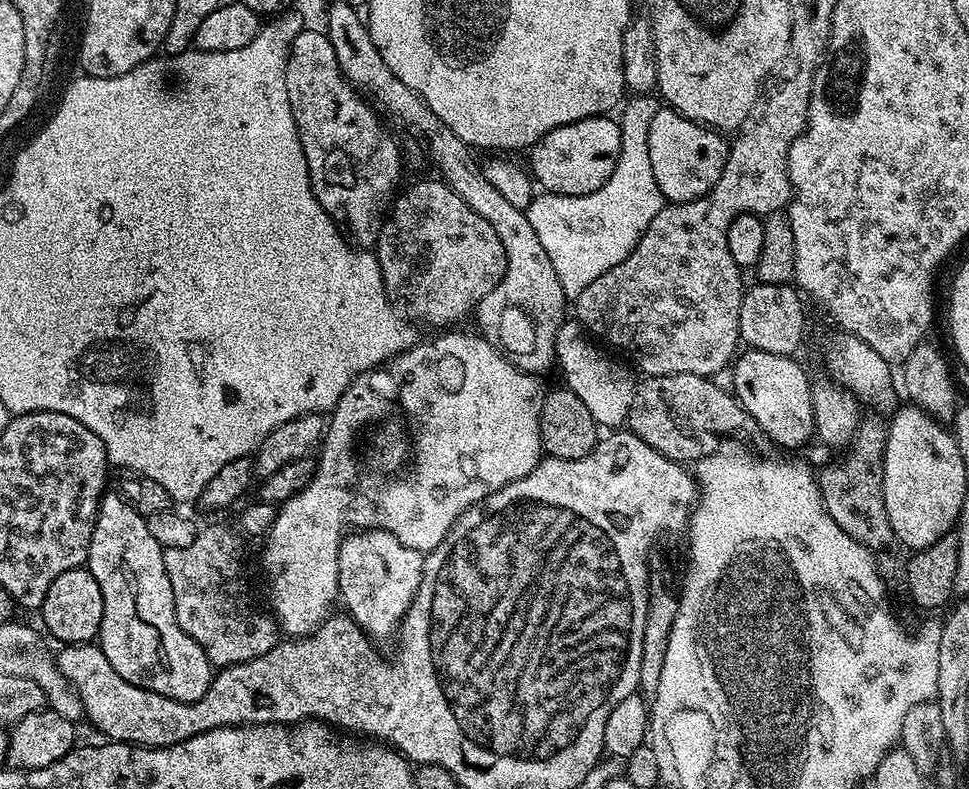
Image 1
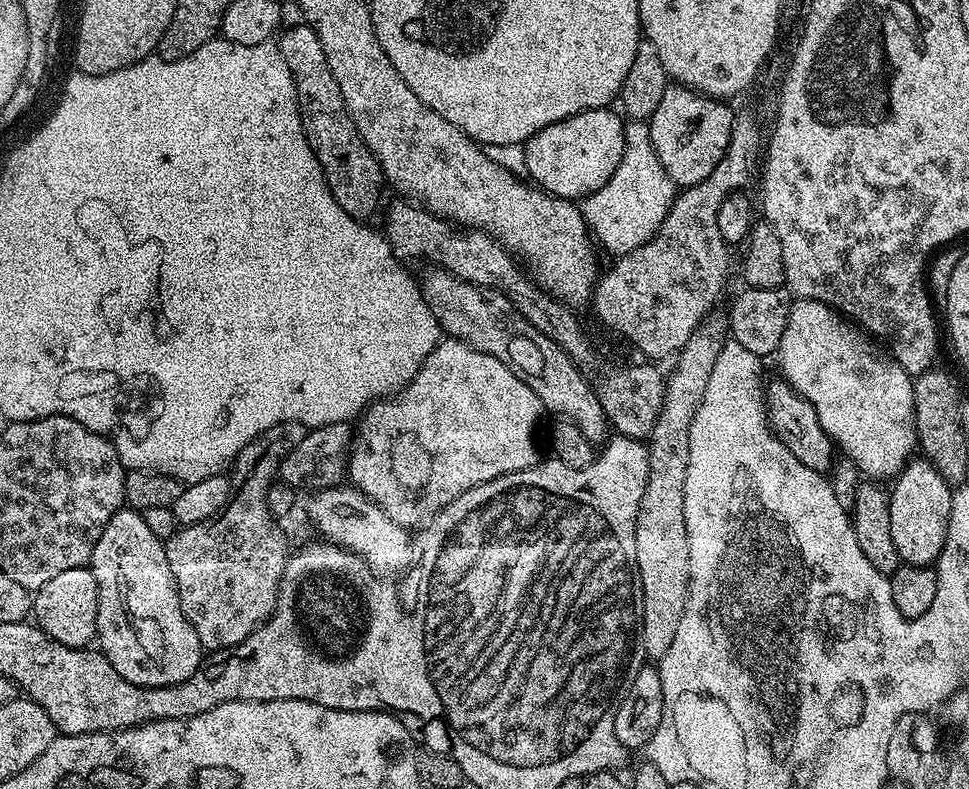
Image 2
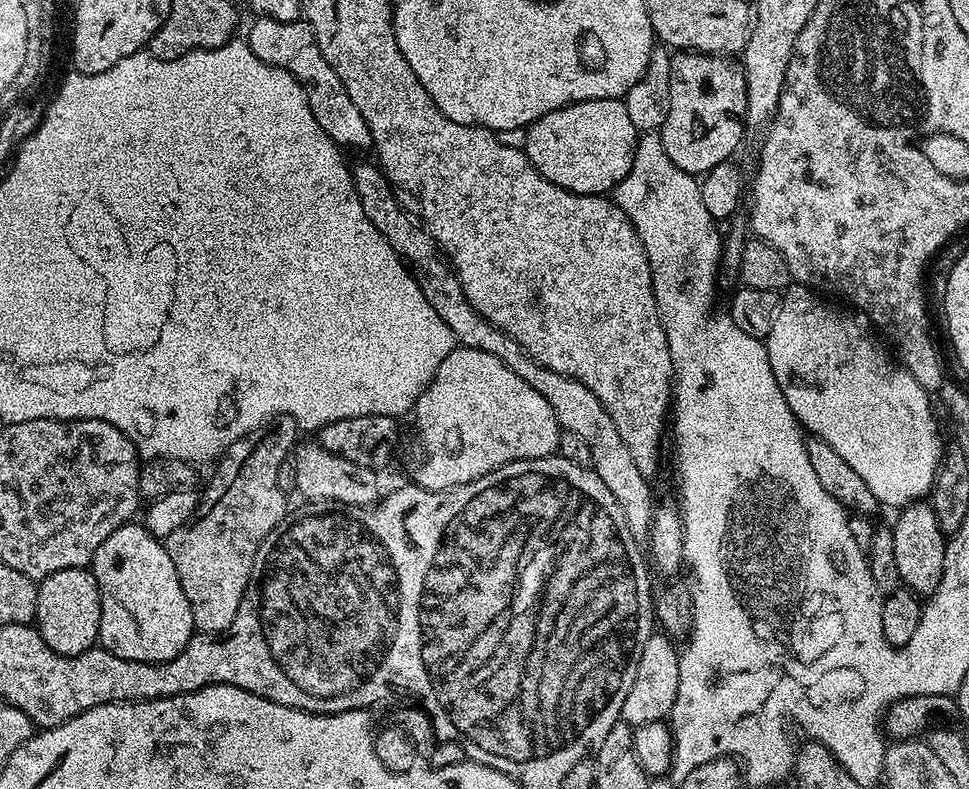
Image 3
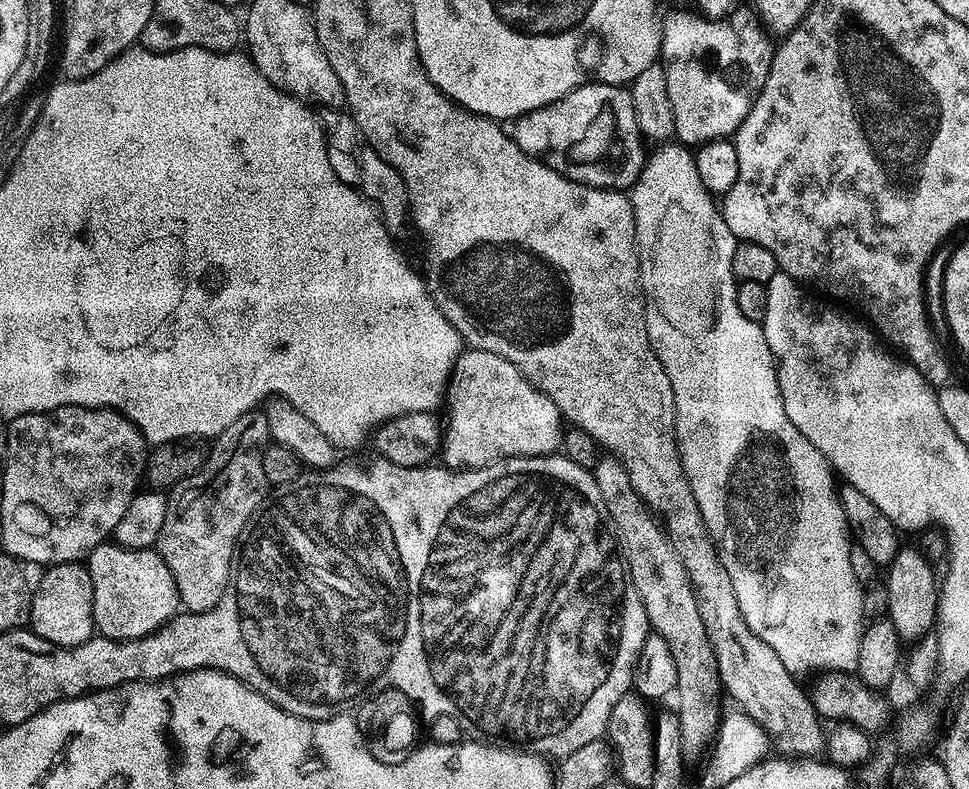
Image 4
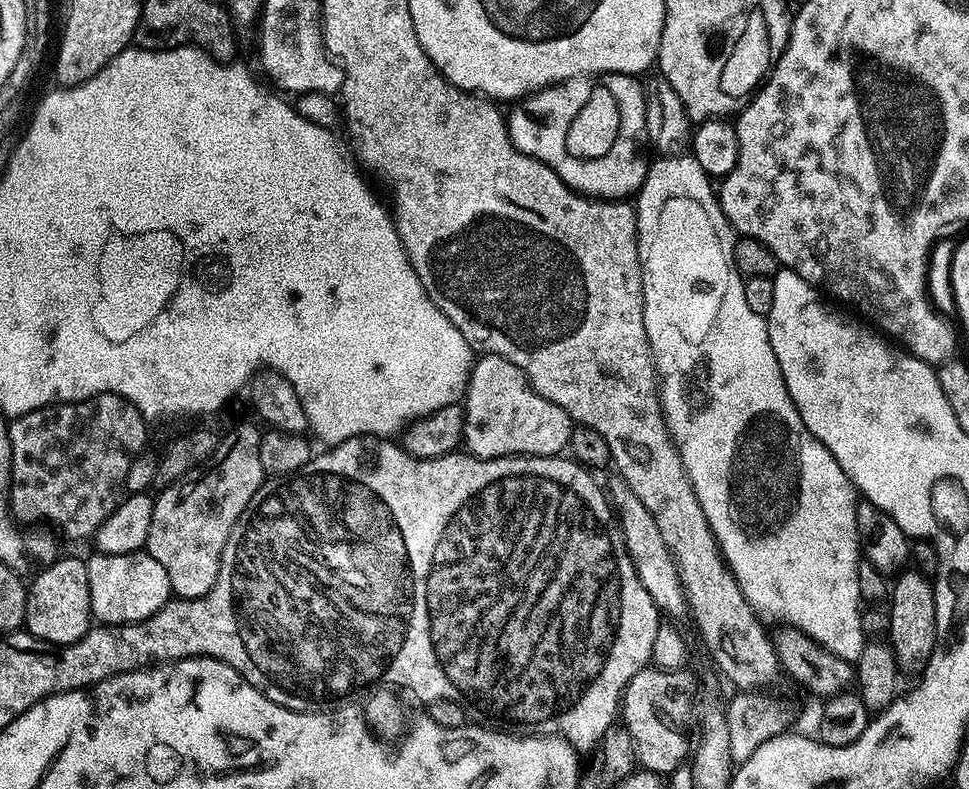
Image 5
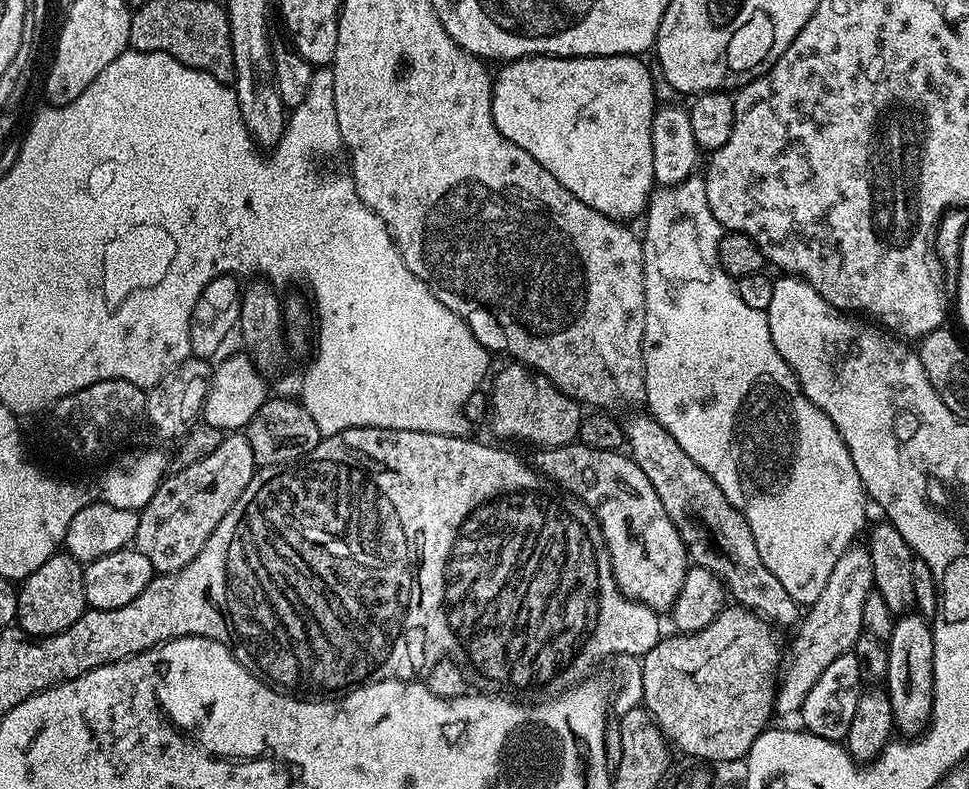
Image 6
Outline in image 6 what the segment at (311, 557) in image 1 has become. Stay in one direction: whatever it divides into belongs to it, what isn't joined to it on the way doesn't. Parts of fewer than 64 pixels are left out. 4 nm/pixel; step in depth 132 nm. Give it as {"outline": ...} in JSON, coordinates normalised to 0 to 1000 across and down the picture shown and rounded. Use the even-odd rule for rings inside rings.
{"outline":[[[541,464],[528,465],[533,466],[518,468],[508,487],[506,535],[508,532],[509,545],[516,553],[534,553],[557,563],[553,565],[558,569],[591,561],[599,550],[600,513],[571,489],[566,478],[550,474]]]}

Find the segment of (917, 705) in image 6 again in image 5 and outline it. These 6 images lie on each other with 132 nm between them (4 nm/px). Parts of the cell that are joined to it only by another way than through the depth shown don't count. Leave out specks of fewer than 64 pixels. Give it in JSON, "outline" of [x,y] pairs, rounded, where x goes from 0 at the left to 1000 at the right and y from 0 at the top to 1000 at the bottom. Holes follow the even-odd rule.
{"outline":[[[948,722],[930,724],[924,735],[925,741],[923,738],[918,745],[921,771],[916,776],[918,793],[914,806],[928,850],[949,854],[966,821],[966,747],[963,736]]]}

